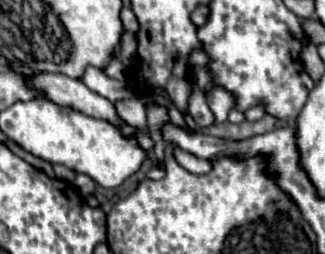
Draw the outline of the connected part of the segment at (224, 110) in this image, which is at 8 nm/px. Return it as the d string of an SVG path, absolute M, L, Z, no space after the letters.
M215 87L215 89L207 91L207 103L209 103L209 109L215 115L215 125L221 125L227 119L229 109L233 109L235 99L233 99L233 95L229 91Z

